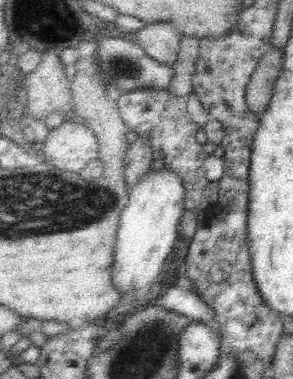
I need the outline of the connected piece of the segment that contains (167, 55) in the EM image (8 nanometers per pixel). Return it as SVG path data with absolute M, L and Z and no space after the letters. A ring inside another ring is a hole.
M170 22L144 24L134 33L136 42L156 61L172 65L179 52L180 35Z

